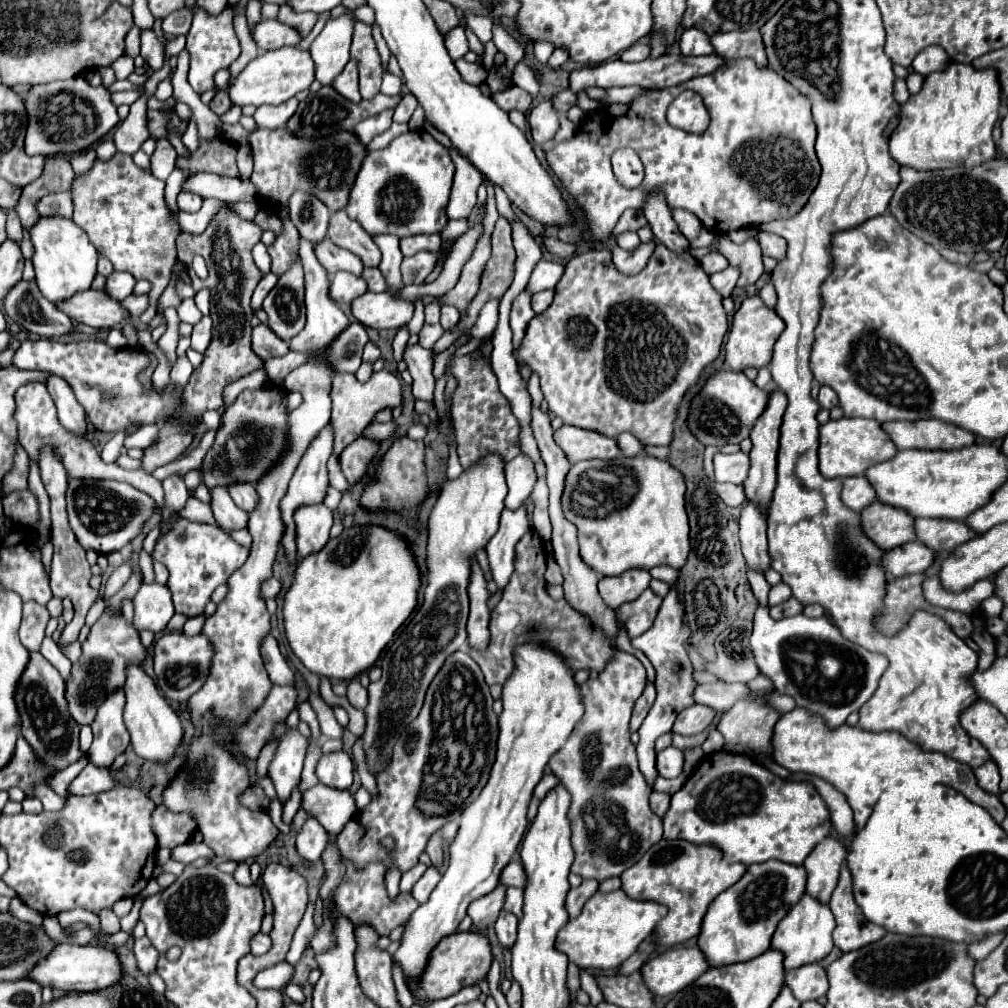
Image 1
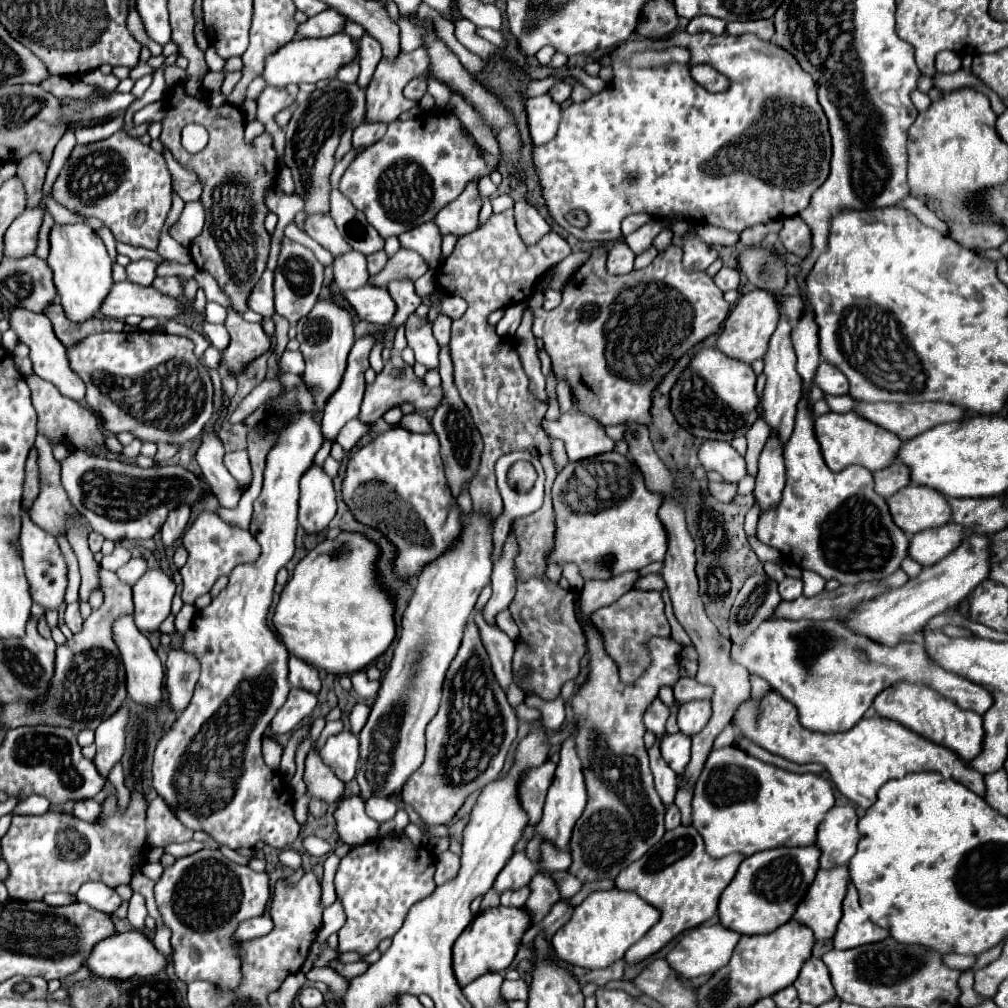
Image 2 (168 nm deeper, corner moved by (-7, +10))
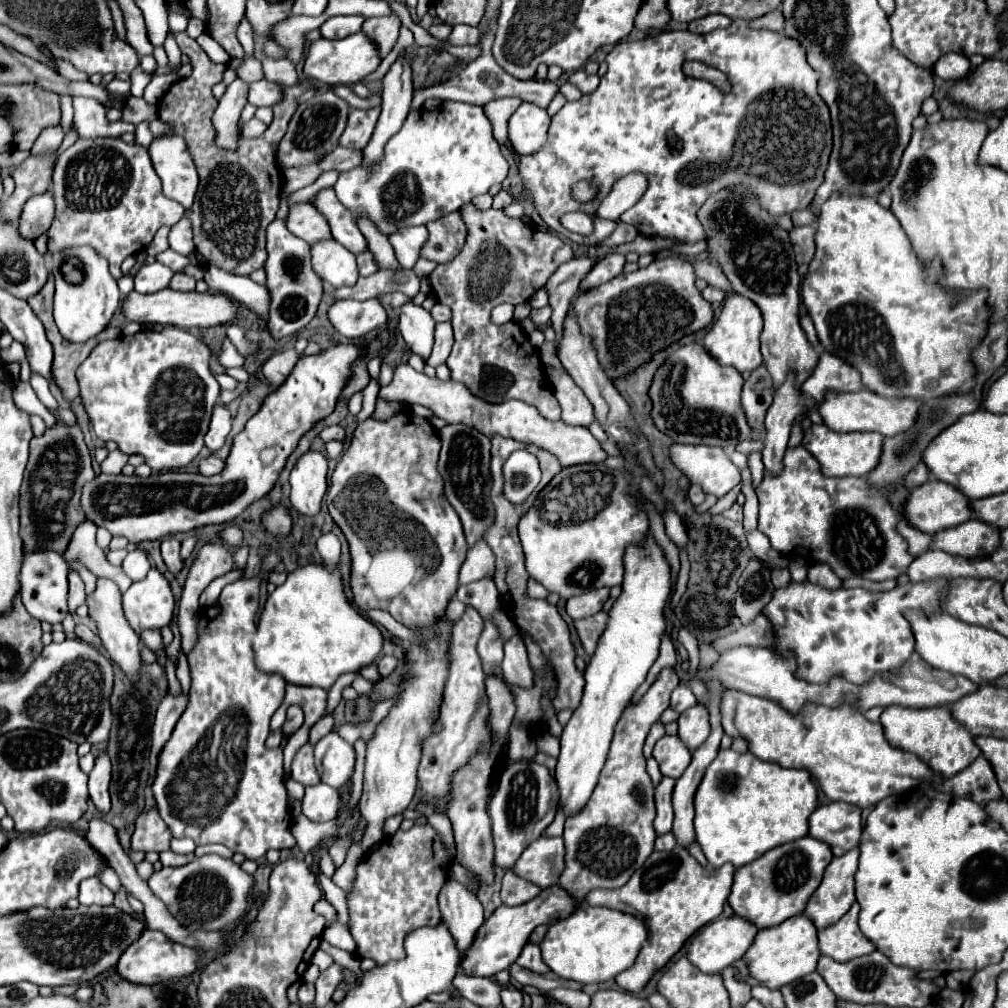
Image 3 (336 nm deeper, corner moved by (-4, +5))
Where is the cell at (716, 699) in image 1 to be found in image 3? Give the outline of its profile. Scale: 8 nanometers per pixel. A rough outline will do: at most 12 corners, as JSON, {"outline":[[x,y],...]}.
{"outline":[[678,685],[670,697],[676,713],[694,707],[698,701],[690,687]]}

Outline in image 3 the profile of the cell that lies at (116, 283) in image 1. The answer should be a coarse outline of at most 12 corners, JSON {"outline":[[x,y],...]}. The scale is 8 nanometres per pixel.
{"outline":[[162,263],[146,265],[134,277],[138,293],[150,295],[170,285],[174,271]]}

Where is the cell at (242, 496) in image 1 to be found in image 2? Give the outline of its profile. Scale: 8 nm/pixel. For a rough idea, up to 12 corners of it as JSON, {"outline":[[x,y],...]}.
{"outline":[[247,452],[225,454],[231,476],[247,488],[251,466]]}

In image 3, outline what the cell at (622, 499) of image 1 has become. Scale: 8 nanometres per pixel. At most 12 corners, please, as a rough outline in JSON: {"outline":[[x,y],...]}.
{"outline":[[564,467],[518,521],[562,599],[622,583],[640,543],[628,479]]}

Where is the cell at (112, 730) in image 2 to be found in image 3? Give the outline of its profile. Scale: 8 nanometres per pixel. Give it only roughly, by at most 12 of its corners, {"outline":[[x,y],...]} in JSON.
{"outline":[[100,753],[88,779],[90,801],[110,811],[110,759]]}

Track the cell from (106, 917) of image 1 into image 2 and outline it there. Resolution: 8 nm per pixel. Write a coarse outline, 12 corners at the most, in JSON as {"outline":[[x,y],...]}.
{"outline":[[101,882],[79,888],[77,900],[105,914],[123,904],[113,888]]}

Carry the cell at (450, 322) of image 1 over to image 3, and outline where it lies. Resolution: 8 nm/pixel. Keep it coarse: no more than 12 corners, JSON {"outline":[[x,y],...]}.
{"outline":[[442,303],[430,309],[436,321],[450,321],[452,311]]}

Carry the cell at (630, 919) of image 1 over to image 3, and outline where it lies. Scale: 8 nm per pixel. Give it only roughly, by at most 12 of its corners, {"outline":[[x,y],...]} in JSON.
{"outline":[[582,905],[540,949],[562,979],[602,983],[634,965],[642,919]]}

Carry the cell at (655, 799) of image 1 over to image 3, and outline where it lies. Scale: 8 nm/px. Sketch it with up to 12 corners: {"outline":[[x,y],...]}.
{"outline":[[672,833],[656,839],[654,851],[672,851],[676,845]]}

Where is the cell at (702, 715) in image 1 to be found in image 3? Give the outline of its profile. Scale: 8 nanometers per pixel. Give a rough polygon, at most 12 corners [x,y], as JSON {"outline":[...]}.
{"outline":[[686,709],[678,719],[678,737],[694,751],[710,735],[708,711]]}

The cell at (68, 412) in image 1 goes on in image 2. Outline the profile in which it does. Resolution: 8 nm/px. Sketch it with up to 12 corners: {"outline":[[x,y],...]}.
{"outline":[[11,312],[11,328],[31,348],[33,372],[81,402],[83,380],[69,368],[49,318]]}

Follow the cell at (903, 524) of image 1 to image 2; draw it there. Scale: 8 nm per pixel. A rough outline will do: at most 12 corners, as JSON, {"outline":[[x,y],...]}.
{"outline":[[911,484],[885,500],[893,522],[917,534],[949,522],[947,498]]}

